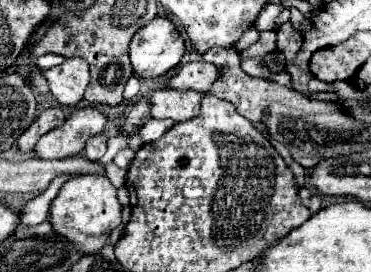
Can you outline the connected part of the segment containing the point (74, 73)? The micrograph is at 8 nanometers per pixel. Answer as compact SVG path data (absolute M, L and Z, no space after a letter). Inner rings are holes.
M68 58L60 66L42 70L48 80L50 92L62 106L74 106L84 98L84 90L90 82L88 64L80 58Z

